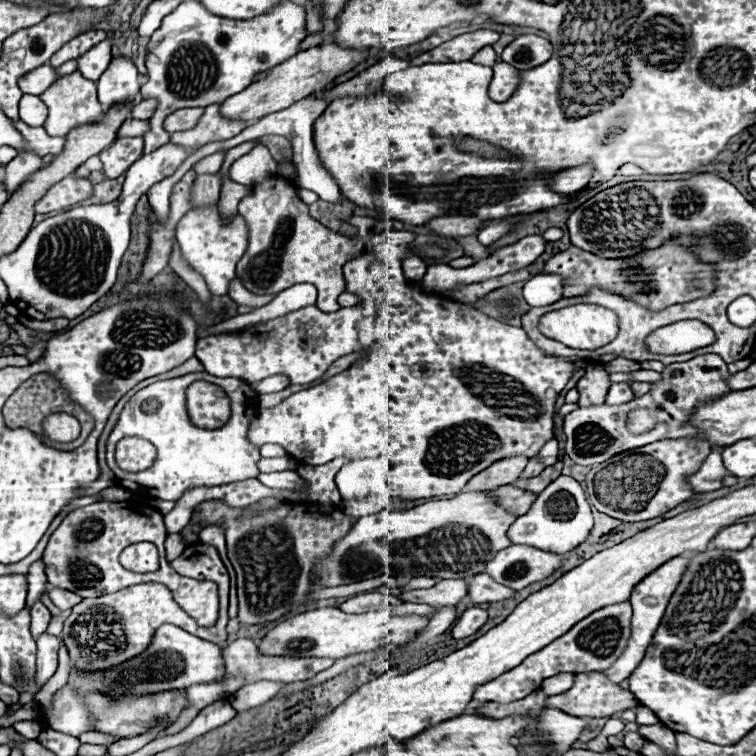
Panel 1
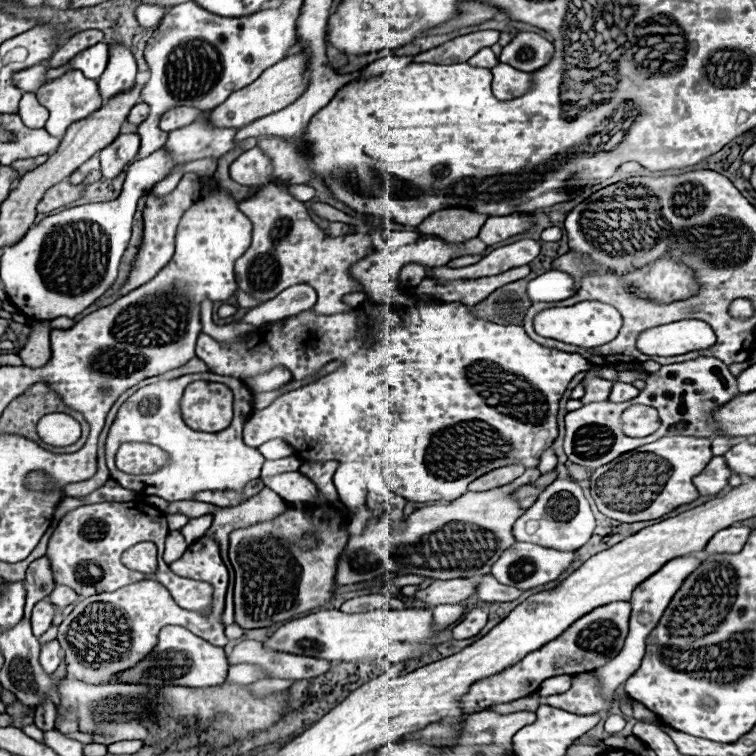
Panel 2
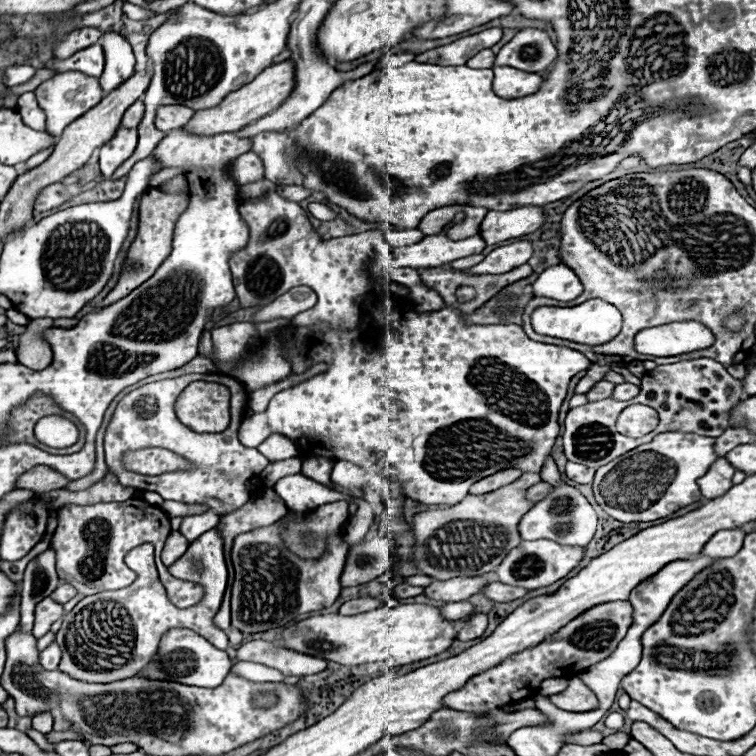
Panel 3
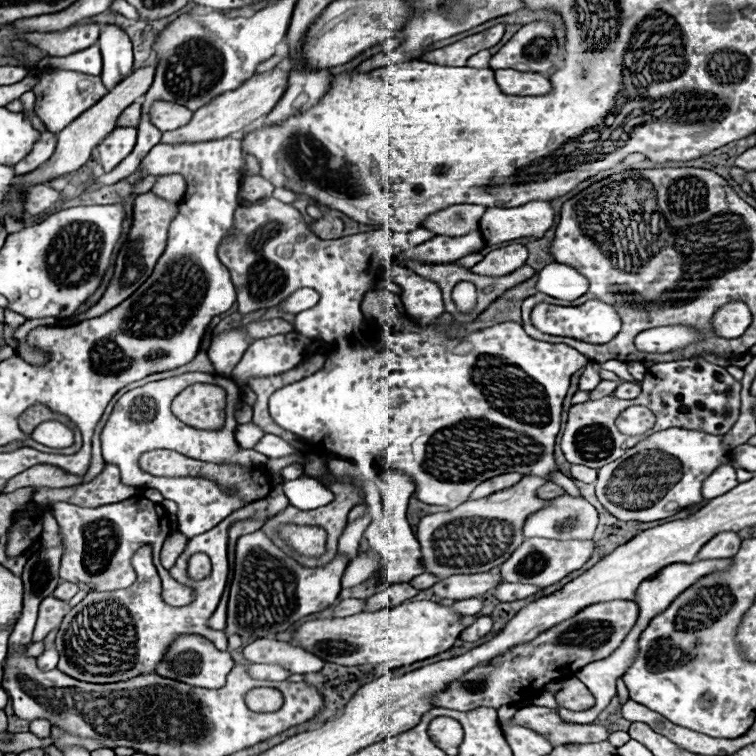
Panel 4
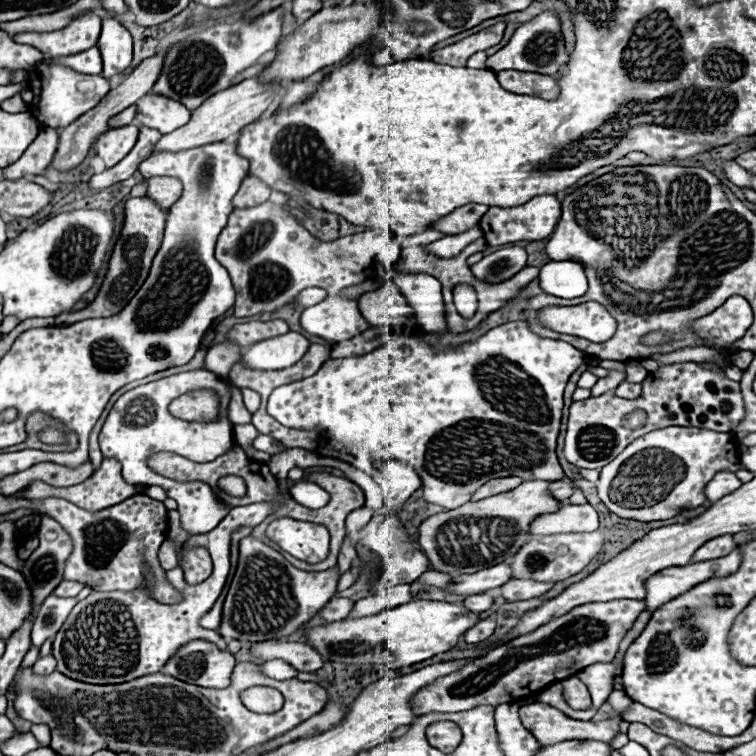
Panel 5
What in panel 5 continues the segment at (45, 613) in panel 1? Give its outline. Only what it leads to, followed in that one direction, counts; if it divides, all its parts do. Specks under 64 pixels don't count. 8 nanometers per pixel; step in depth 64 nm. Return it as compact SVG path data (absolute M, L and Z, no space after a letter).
M48 596L44 604L38 610L38 616L34 620L32 628L32 644L40 646L46 638L54 636L64 620L68 618L68 612L74 608L76 600L74 598L58 598L58 596Z

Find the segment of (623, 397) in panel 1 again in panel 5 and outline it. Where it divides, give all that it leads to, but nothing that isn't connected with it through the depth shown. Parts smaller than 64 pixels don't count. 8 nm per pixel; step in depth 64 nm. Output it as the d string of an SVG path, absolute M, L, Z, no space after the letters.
M626 380L616 388L616 396L624 396L624 398L636 398L640 396L640 392L642 392L642 384L632 384Z

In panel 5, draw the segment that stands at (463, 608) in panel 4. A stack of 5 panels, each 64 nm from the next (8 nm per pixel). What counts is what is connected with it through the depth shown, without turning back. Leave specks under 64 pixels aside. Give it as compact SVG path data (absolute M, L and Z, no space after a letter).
M480 594L480 596L468 596L468 598L462 602L462 606L464 606L466 610L470 610L470 612L480 614L480 612L488 610L488 608L492 606L492 602L494 602L494 596L492 596L492 594Z

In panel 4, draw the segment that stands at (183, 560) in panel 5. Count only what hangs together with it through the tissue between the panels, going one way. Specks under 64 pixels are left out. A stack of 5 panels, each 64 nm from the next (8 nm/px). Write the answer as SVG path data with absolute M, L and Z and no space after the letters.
M194 554L188 562L188 574L194 580L202 580L206 576L206 572L210 570L210 560L206 554Z

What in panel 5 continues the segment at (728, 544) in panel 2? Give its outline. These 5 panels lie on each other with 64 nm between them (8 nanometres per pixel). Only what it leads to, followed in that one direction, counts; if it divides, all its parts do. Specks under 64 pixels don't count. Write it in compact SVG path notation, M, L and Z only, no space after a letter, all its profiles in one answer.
M730 534L718 536L708 540L700 550L696 550L696 554L692 556L692 562L702 562L702 560L714 560L720 556L728 556L732 550L736 548L736 542Z

